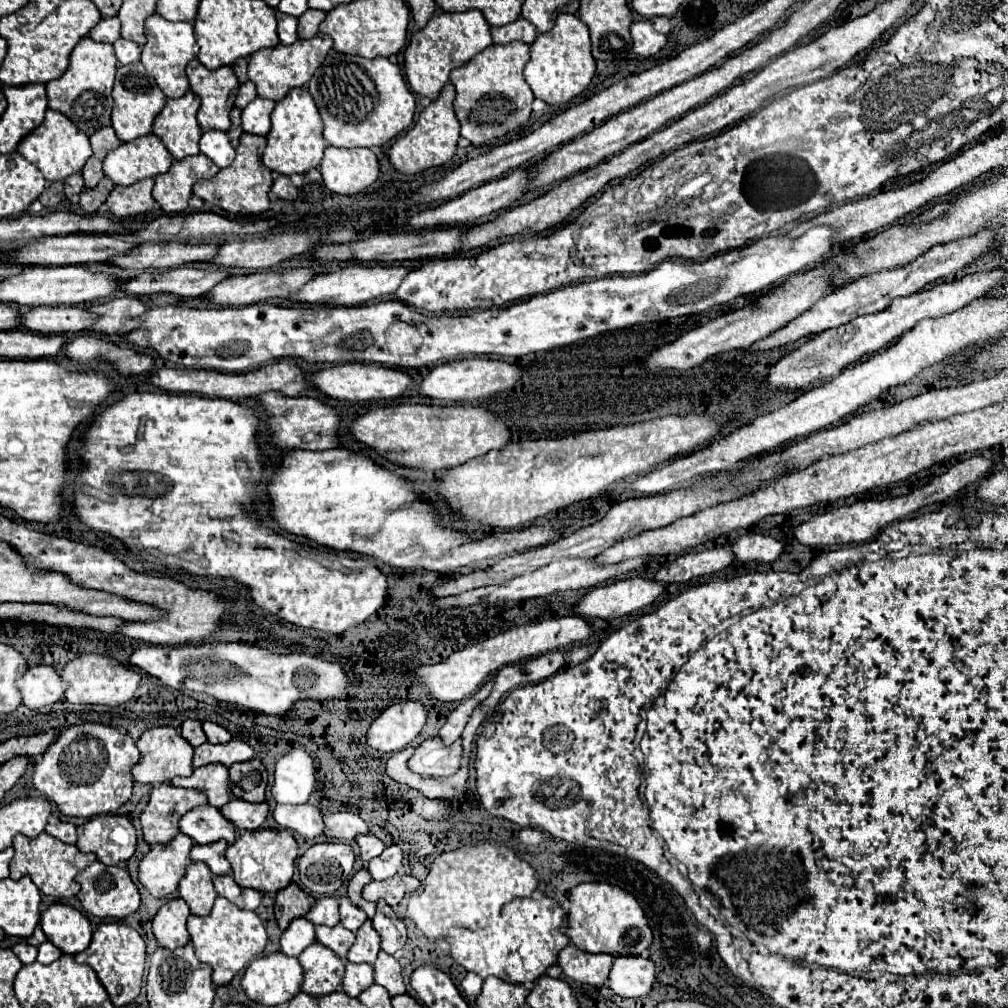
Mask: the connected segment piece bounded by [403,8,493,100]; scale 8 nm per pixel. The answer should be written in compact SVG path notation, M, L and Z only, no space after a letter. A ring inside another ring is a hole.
M467 10L467 12L435 12L425 28L411 34L411 40L403 52L405 56L405 74L407 82L413 92L427 96L431 100L437 98L439 90L449 80L449 72L463 62L471 60L477 52L491 46L491 34L489 24L485 24L485 18L479 10Z

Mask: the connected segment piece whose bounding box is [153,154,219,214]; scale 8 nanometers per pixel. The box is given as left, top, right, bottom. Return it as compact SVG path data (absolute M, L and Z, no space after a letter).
M205 154L175 160L165 174L155 176L153 198L167 214L179 214L189 206L193 184L201 178L215 176L215 172L219 172L219 166Z

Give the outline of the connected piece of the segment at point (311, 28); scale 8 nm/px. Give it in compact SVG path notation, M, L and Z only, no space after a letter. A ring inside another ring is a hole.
M311 8L305 10L297 18L297 22L299 22L299 26L297 26L299 38L313 38L317 34L317 28L319 28L319 24L321 24L323 18L325 18L325 14L321 10L311 10Z

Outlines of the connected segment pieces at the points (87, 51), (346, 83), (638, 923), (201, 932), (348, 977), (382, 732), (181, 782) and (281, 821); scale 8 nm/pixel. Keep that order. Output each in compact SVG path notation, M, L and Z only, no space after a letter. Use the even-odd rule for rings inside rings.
M89 36L83 38L83 42L79 42L79 46L75 46L75 50L71 52L71 66L63 72L63 76L45 84L49 108L63 112L87 136L93 134L97 128L111 124L111 88L115 80L115 70L117 58L113 54L113 46L95 42Z
M329 50L327 58L315 70L307 84L325 124L323 136L331 146L385 146L413 122L415 98L409 92L401 70L389 58L357 58Z
M585 882L569 894L569 924L567 936L583 952L605 952L611 956L639 956L653 940L647 918L639 902L619 886L607 882Z
M217 896L209 916L189 916L187 930L195 944L195 956L213 968L213 982L217 986L229 984L231 978L249 966L265 948L267 932L263 922L255 912L247 912L231 904L229 900Z
M345 964L343 974L343 992L357 998L365 988L373 984L373 968L369 964Z
M407 700L385 708L367 732L367 744L387 754L409 746L427 722L427 708L417 700Z
M207 764L201 768L195 768L189 778L173 778L173 786L183 786L183 788L201 788L209 804L221 808L231 800L231 778L227 766L219 764Z
M277 804L273 818L277 820L279 828L295 830L307 840L313 840L323 834L323 814L321 808L313 804L303 804L303 806Z

